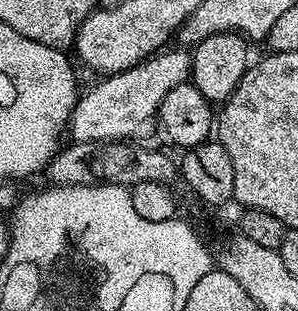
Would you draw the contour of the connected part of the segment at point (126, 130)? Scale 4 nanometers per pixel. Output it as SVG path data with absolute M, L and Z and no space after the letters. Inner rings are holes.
M184 48L163 49L130 70L111 73L77 99L67 131L74 142L127 139L159 113L166 94L191 79L192 55Z

